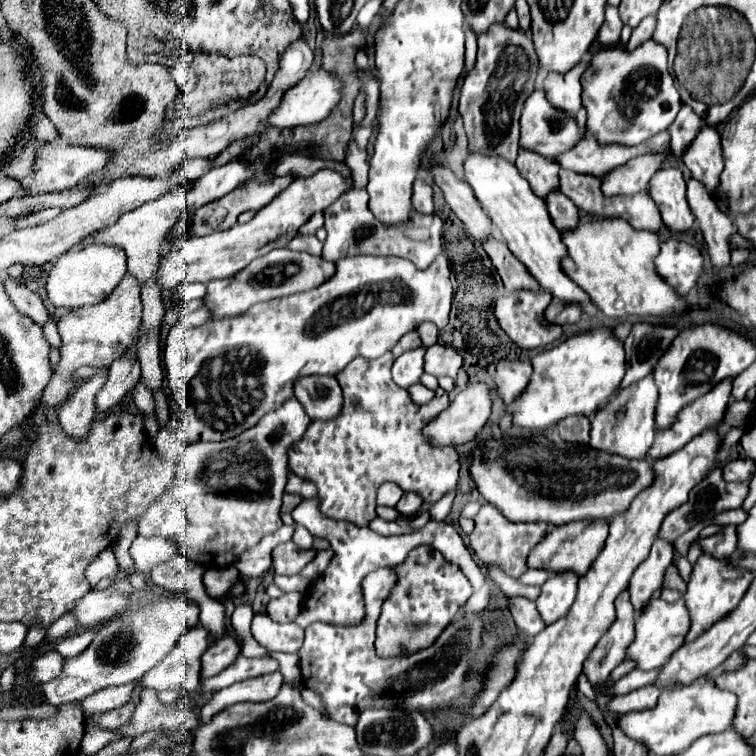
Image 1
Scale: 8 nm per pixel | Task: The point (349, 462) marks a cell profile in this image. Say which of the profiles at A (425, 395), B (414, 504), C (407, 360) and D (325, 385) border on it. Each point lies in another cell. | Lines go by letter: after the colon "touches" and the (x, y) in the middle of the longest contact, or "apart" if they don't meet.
A: touches (415, 403)
B: touches (418, 495)
C: touches (393, 379)
D: touches (341, 403)

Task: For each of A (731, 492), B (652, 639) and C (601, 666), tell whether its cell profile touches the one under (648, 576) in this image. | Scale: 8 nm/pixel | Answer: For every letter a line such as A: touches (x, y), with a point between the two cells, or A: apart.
A: touches (664, 540)
B: touches (645, 607)
C: touches (631, 603)

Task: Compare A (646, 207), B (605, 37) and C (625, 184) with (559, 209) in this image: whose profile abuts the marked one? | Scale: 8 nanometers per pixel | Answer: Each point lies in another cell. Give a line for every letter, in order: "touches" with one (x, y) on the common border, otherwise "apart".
A: touches (568, 198)
B: apart
C: apart

